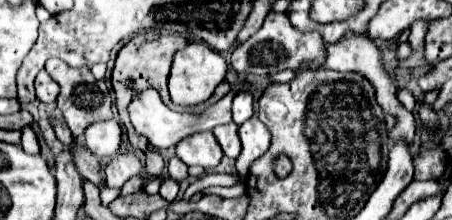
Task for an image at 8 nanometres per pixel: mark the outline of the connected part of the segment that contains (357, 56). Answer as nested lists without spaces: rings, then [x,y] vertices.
[[[348,34],[348,36],[344,36],[344,40],[340,40],[338,44],[330,44],[328,50],[326,50],[324,68],[338,70],[338,72],[360,72],[362,76],[366,76],[366,78],[374,84],[374,88],[376,88],[378,104],[380,104],[386,112],[390,112],[390,114],[394,114],[394,116],[398,118],[398,124],[396,124],[396,128],[392,130],[392,138],[394,138],[394,140],[406,138],[406,140],[410,140],[410,142],[414,140],[416,120],[414,120],[412,112],[404,110],[404,106],[398,102],[398,96],[396,96],[398,88],[396,88],[396,84],[390,80],[388,72],[384,70],[382,58],[380,58],[380,50],[378,50],[378,46],[376,46],[370,38],[366,38],[366,36],[350,36],[350,34]]]

